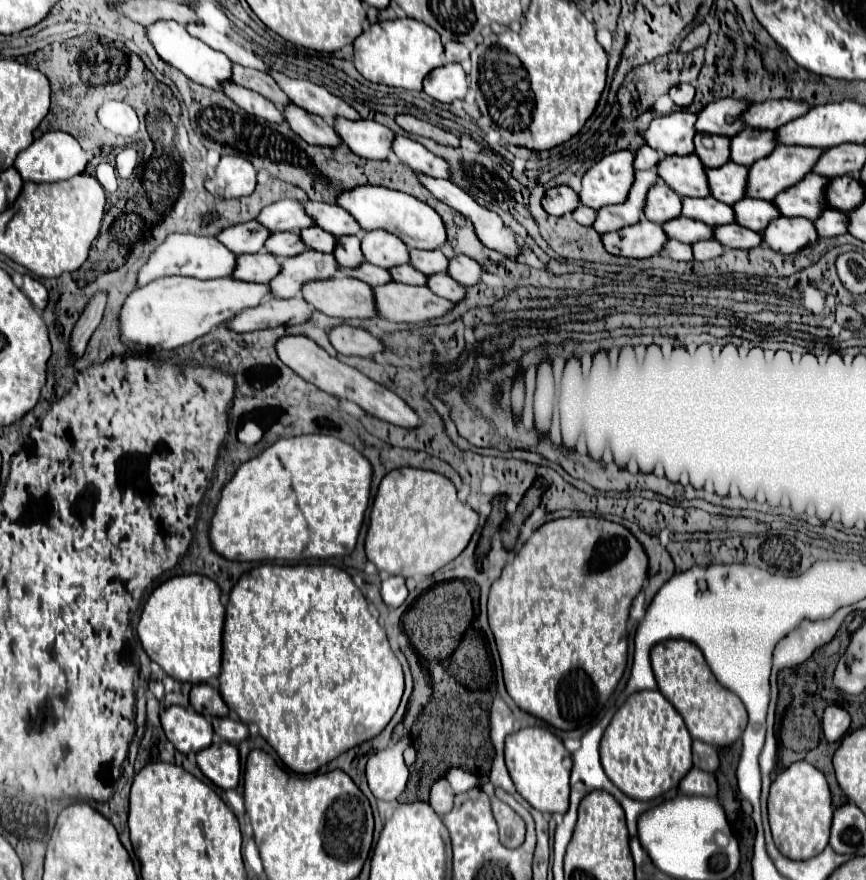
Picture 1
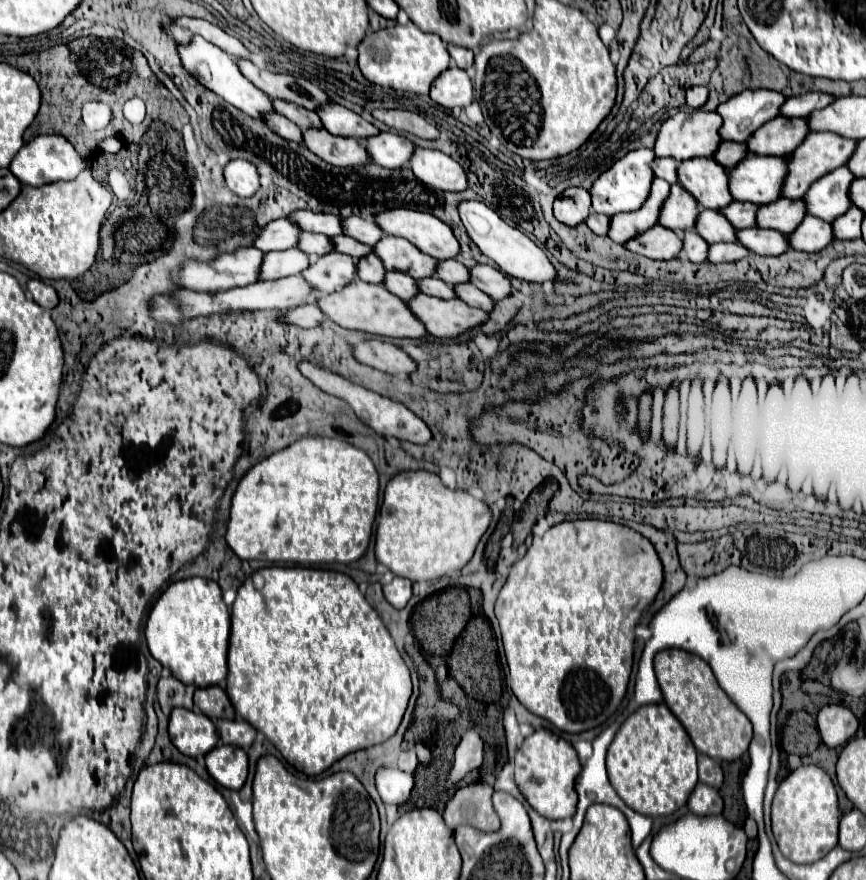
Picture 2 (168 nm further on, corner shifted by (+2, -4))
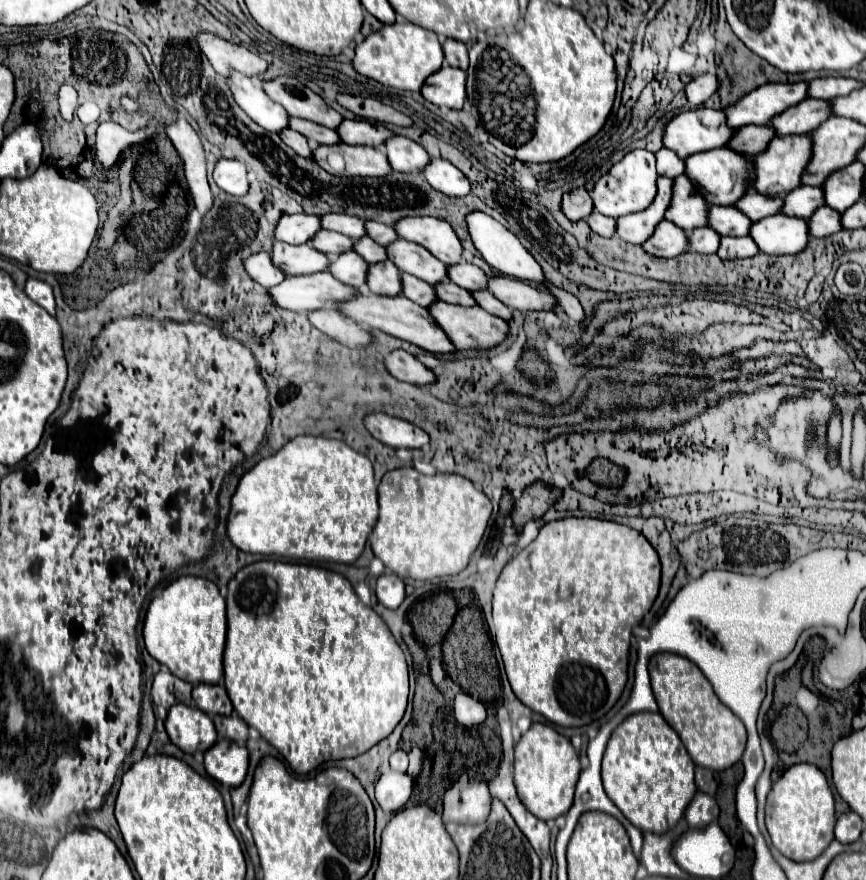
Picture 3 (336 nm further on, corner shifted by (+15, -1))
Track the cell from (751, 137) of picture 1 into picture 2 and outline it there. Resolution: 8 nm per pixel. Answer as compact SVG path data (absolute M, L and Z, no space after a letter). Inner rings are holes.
M782 115L770 119L766 125L762 125L748 141L748 153L750 155L764 155L764 157L784 157L798 143L802 143L802 137L808 135L806 119L786 119Z

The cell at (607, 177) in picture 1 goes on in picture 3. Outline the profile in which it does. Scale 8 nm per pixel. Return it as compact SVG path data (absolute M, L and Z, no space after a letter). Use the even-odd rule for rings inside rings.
M633 150L629 152L617 166L613 166L601 180L595 184L591 196L595 210L605 216L625 216L631 212L641 212L649 208L657 194L657 168L655 168L655 154L649 150Z

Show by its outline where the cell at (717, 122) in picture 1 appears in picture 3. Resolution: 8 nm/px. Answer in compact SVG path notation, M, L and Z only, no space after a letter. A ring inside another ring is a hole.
M809 82L797 84L767 84L759 86L743 96L733 108L727 108L727 120L731 128L747 124L769 124L775 116L787 108L805 100Z

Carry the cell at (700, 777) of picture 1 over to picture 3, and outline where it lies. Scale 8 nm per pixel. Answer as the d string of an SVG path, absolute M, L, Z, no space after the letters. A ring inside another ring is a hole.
M697 792L685 812L685 818L691 828L705 828L715 820L713 812L719 812L715 798L705 792Z

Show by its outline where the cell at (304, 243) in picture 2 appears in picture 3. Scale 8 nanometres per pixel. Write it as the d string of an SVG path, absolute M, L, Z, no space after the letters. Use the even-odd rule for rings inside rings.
M321 230L315 240L311 242L317 250L325 252L329 258L337 258L341 252L349 252L353 250L355 246L355 240L345 236L345 234L339 234L339 232L333 232L333 230Z

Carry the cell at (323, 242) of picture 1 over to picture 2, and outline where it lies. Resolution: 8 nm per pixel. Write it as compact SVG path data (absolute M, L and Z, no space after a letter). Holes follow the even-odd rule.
M344 235L330 237L330 243L332 243L334 251L344 253L344 255L350 255L350 257L354 257L354 259L372 253L372 247L366 247L364 243L358 243L358 241L354 241L354 239L346 239Z

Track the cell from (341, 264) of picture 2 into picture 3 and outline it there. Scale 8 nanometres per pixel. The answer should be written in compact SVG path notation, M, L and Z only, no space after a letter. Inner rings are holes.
M345 252L337 260L333 260L329 266L333 276L337 276L337 280L359 290L363 290L367 284L367 268L369 264L361 260L357 252Z

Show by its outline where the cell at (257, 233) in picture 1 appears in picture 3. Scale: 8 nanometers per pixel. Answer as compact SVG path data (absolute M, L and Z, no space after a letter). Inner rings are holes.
M291 214L279 220L275 236L277 240L283 240L289 244L307 244L309 240L313 240L313 236L319 230L321 230L321 216Z

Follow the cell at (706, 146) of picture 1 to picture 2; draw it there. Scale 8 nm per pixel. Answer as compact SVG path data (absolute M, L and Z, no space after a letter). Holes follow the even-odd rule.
M722 141L712 157L714 157L714 161L720 163L722 167L730 169L730 167L734 167L740 159L746 157L746 145L744 145L744 143L734 143L734 141Z

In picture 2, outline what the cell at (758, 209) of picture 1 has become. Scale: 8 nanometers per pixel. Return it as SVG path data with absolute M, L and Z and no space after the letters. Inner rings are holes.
M776 199L772 203L758 207L756 225L766 229L776 229L788 235L798 227L804 215L806 215L806 209L802 199Z

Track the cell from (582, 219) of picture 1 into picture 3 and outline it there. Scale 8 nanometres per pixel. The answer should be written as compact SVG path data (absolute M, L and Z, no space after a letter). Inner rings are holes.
M593 212L593 216L589 216L587 222L589 222L589 226L593 228L593 232L597 232L599 236L603 236L603 238L615 236L615 226L617 226L615 218L603 216L601 212Z

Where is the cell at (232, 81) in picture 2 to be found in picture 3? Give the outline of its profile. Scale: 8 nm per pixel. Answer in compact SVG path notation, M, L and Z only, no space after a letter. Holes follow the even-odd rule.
M233 72L233 76L227 80L229 88L237 100L237 104L265 130L281 134L285 128L289 128L289 114L287 110L273 102L261 86L257 86L251 78L241 76L239 72Z

